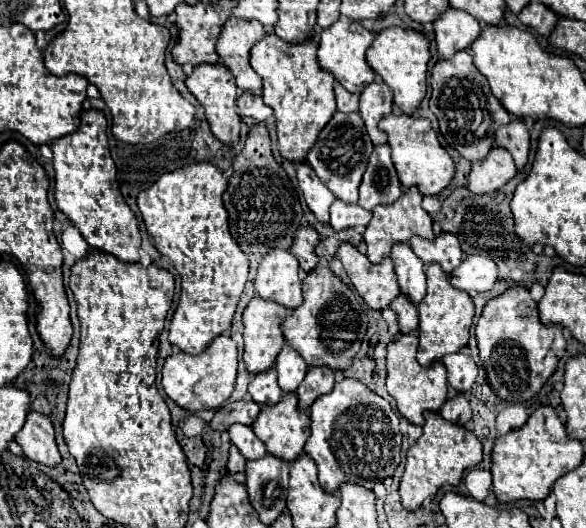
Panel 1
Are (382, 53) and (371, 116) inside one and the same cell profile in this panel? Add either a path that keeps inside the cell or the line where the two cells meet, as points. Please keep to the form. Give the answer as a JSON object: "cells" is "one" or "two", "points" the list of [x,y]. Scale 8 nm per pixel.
{"cells":"two","points":[[377,77],[382,78],[382,80],[389,86],[389,89],[392,91],[395,109]]}

